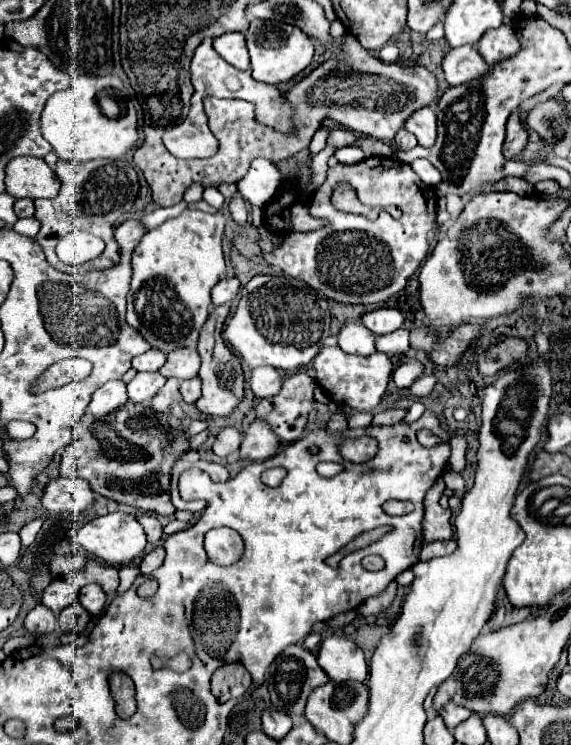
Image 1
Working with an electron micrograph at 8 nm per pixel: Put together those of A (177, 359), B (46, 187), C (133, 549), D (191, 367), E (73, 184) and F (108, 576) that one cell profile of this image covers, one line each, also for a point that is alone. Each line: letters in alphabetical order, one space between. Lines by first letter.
A D
B
C
E
F

